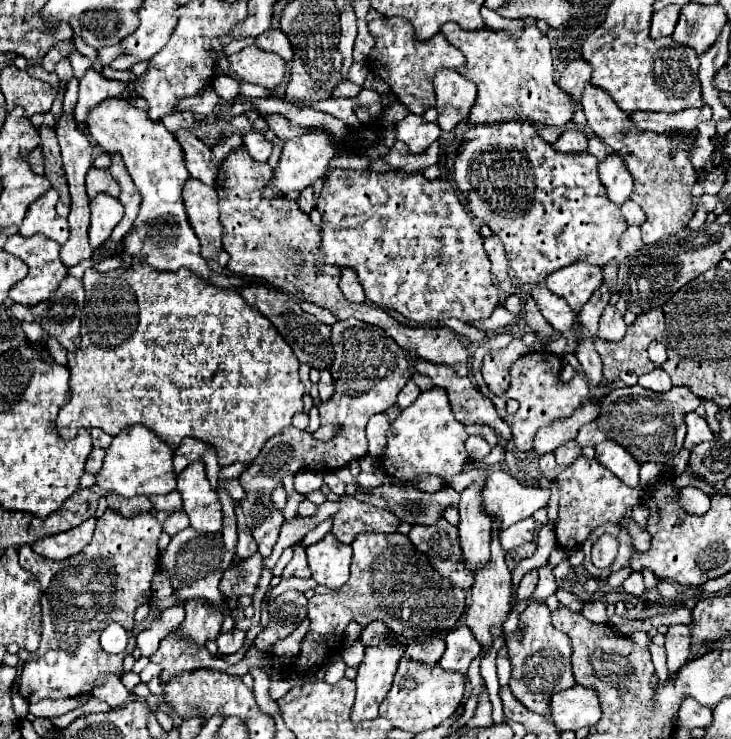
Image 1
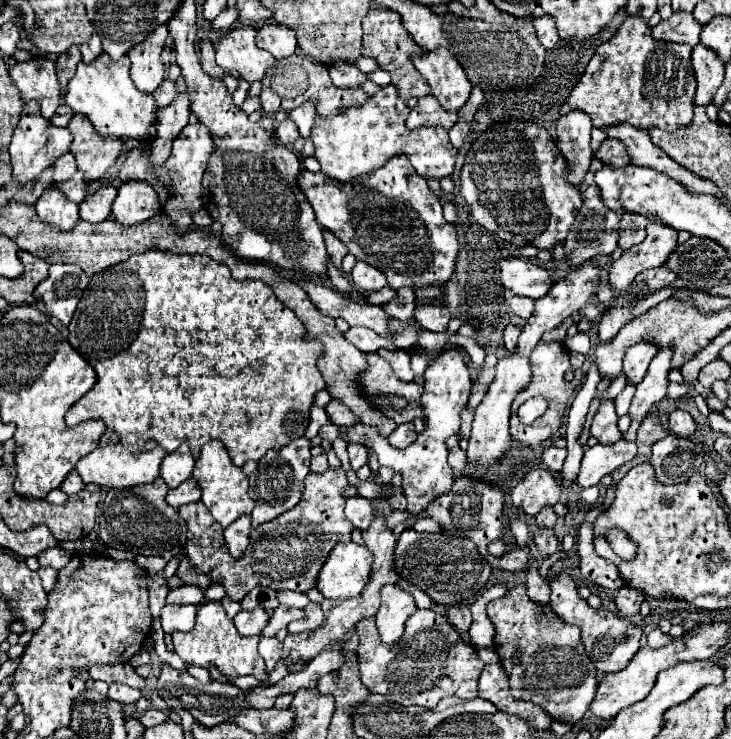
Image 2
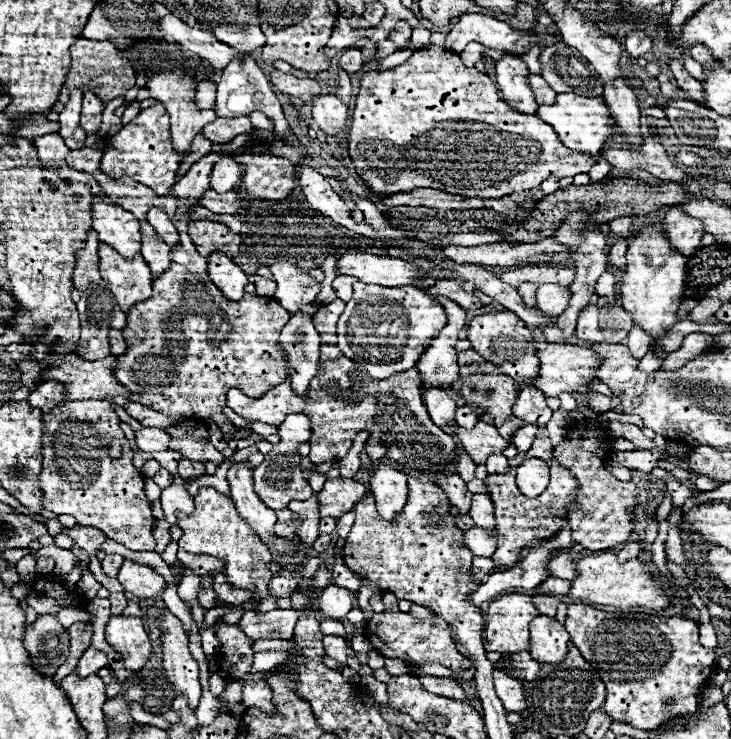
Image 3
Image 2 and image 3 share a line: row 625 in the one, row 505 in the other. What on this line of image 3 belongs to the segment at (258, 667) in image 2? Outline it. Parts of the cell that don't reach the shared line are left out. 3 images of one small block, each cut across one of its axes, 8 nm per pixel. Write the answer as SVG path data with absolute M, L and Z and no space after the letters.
M200 488L194 496L196 510L186 516L178 514L178 526L184 536L178 540L180 548L192 554L206 554L218 560L224 560L224 576L232 588L242 588L252 592L252 604L258 606L264 598L268 598L268 580L272 578L270 562L272 552L262 544L262 540L252 532L252 528L238 516L234 502L230 496L216 492L214 488Z

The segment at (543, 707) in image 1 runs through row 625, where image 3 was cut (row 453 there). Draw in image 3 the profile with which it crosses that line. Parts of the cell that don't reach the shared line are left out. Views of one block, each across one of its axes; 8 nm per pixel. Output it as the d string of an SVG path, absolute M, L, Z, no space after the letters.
M540 426L540 434L536 436L532 448L528 452L520 452L516 458L510 460L510 468L512 468L510 472L490 474L484 478L488 494L490 494L492 504L494 504L494 516L496 516L498 546L496 546L496 552L492 554L492 560L496 562L496 566L516 564L518 552L524 546L530 546L530 542L538 542L542 538L556 536L566 526L566 516L568 516L568 510L570 510L572 500L576 496L576 478L574 478L574 474L566 472L566 468L560 464L550 466L550 484L540 496L536 496L536 498L524 496L514 482L514 478L516 478L514 468L520 466L526 458L546 458L546 460L552 458L552 442L550 442L544 426Z

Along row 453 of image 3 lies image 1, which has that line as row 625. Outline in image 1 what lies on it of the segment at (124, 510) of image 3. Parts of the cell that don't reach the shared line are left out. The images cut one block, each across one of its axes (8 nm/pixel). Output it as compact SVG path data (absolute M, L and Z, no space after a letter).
M106 510L104 516L98 518L92 542L68 560L56 562L32 552L30 546L20 548L20 566L32 572L40 582L42 604L40 648L30 652L20 676L20 694L28 702L74 698L92 692L98 674L122 674L124 656L106 654L98 640L110 622L120 622L132 632L134 610L150 602L150 582L160 556L160 534L162 526L150 512L122 518Z

